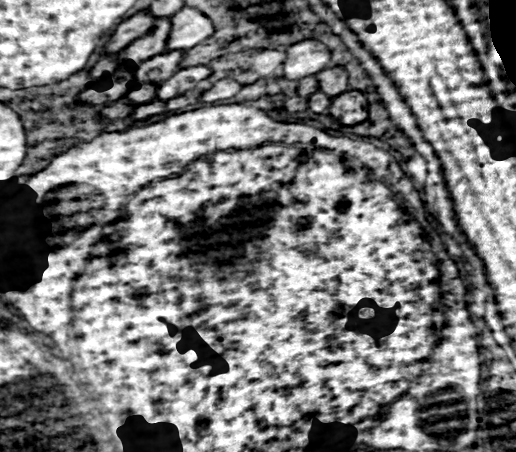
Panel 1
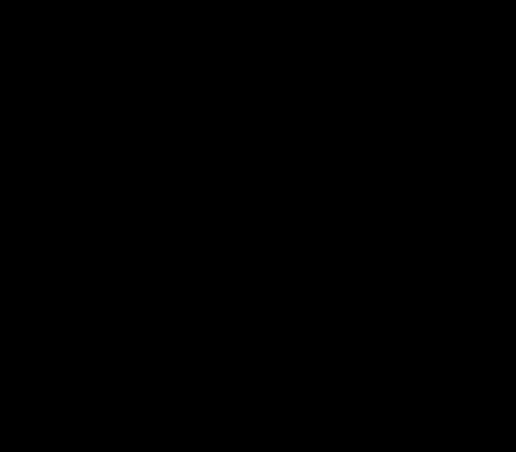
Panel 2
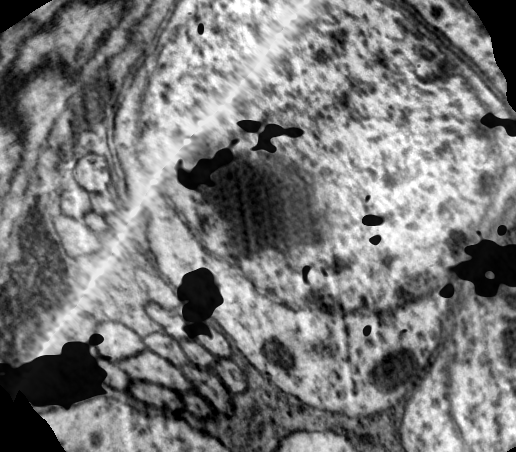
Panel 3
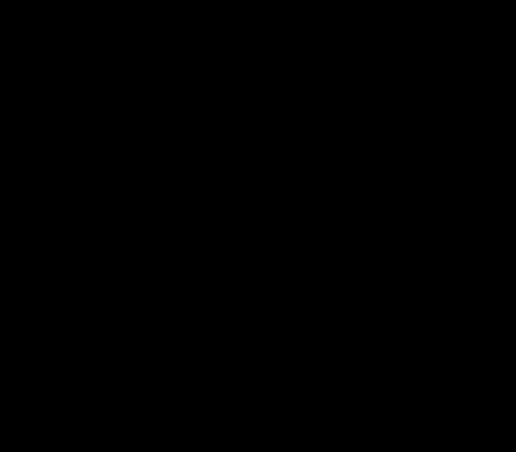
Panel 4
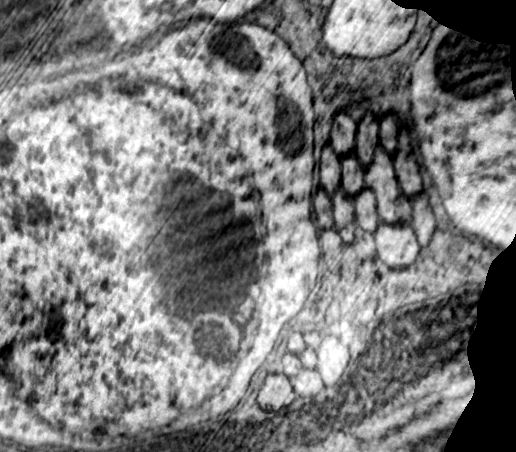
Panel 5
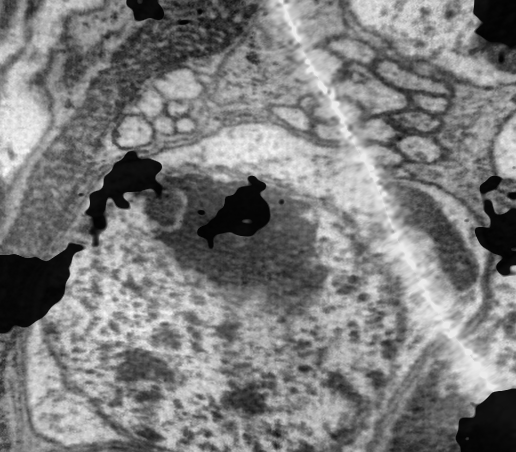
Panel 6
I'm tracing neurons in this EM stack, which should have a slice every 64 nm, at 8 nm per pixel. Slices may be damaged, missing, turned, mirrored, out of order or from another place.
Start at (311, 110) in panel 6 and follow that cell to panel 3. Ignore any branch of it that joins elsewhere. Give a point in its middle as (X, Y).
(177, 327)

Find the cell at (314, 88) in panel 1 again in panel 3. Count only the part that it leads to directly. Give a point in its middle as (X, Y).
(92, 219)

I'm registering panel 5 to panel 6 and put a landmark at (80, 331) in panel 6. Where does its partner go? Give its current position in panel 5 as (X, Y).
(69, 392)

